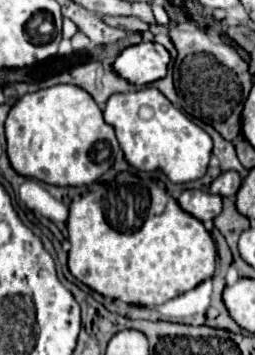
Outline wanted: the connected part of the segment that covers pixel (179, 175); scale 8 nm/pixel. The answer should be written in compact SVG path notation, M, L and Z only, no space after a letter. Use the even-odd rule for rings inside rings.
M157 88L113 94L105 108L105 122L115 128L121 150L125 150L125 160L137 170L161 170L175 184L197 180L207 172L213 148L209 134L185 112L175 108ZM143 108L149 108L149 118L141 116Z

